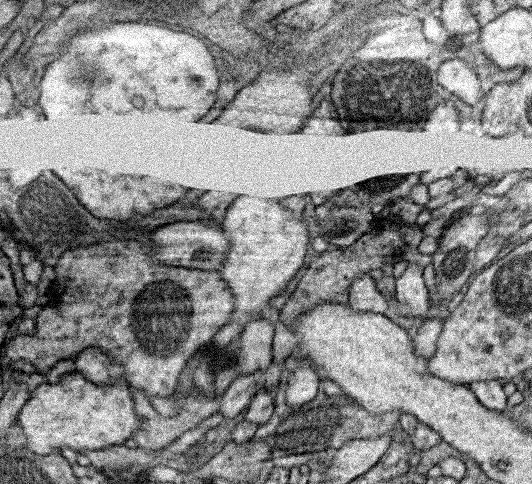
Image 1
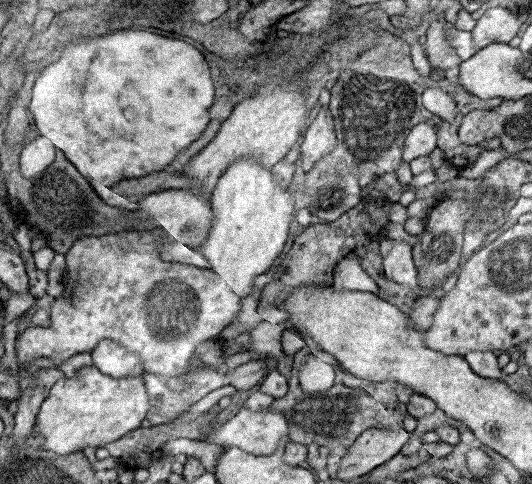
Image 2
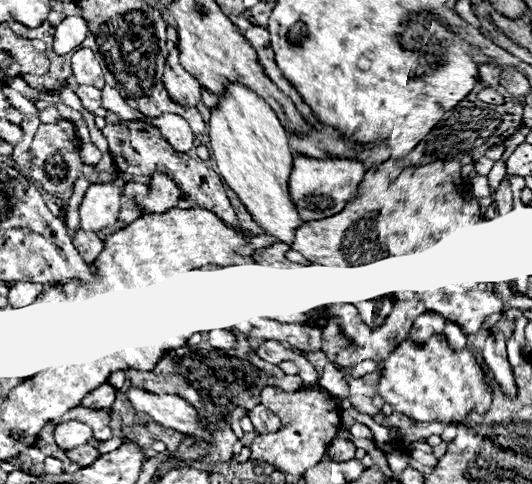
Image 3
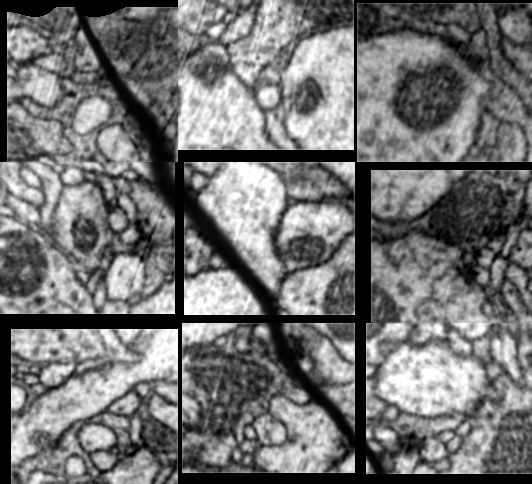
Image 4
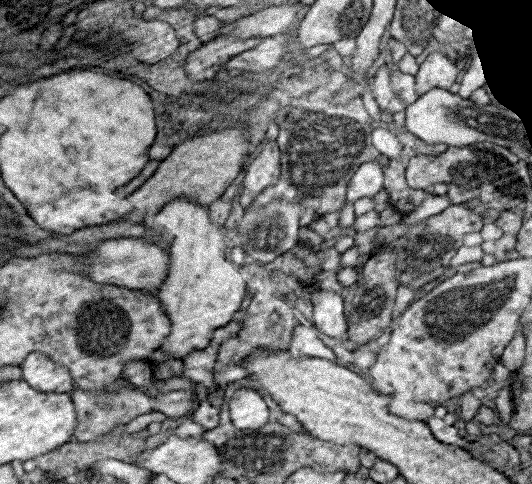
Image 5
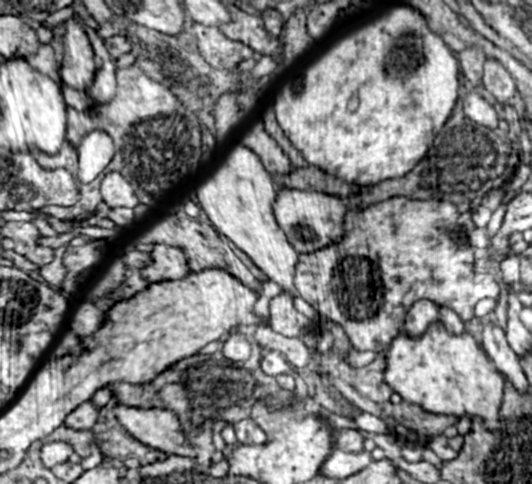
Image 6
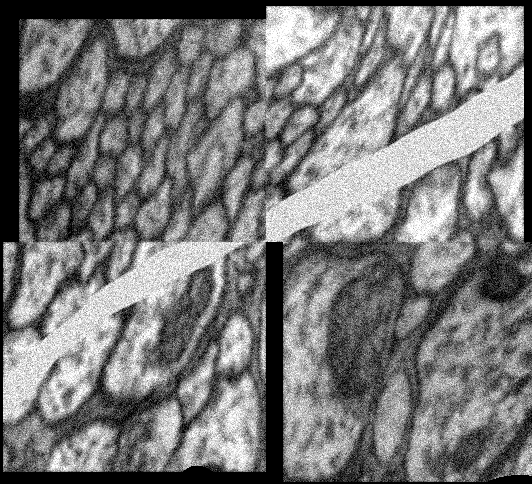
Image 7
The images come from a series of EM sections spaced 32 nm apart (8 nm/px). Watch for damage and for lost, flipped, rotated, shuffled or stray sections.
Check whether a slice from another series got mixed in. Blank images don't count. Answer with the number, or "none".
7

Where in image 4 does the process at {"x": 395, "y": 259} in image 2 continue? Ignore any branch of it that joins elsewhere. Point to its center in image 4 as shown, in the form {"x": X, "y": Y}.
{"x": 124, "y": 277}

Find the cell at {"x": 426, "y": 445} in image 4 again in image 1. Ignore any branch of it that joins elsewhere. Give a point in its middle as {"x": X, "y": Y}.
{"x": 94, "y": 483}

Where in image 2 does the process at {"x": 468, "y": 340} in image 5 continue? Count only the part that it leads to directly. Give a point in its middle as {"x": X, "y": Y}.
{"x": 510, "y": 292}

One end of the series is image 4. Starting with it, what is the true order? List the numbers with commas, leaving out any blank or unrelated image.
4, 3, 6, 1, 2, 5

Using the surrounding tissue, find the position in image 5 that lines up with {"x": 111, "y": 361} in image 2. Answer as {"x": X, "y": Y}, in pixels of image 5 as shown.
{"x": 39, "y": 375}

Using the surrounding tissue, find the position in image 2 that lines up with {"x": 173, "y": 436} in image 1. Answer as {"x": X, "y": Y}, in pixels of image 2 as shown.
{"x": 185, "y": 406}

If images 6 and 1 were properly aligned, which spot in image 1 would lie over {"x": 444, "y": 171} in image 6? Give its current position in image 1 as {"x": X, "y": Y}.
{"x": 67, "y": 222}

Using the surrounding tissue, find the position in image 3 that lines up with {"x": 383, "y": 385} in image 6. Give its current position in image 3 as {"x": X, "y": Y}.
{"x": 378, "y": 396}

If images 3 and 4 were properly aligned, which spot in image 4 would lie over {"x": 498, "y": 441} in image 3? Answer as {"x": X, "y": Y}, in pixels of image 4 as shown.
{"x": 515, "y": 434}

